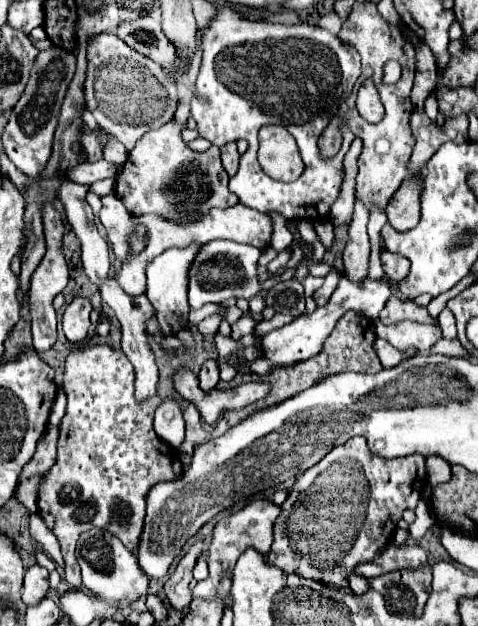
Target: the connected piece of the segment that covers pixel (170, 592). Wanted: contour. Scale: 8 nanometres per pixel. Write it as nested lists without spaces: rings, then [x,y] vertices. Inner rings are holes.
[[[197,542],[177,564],[175,572],[171,574],[171,578],[165,582],[165,596],[169,600],[169,604],[175,610],[185,610],[191,604],[191,590],[189,590],[189,582],[193,580],[193,566],[197,562],[197,556],[201,552],[207,550],[205,542]]]

